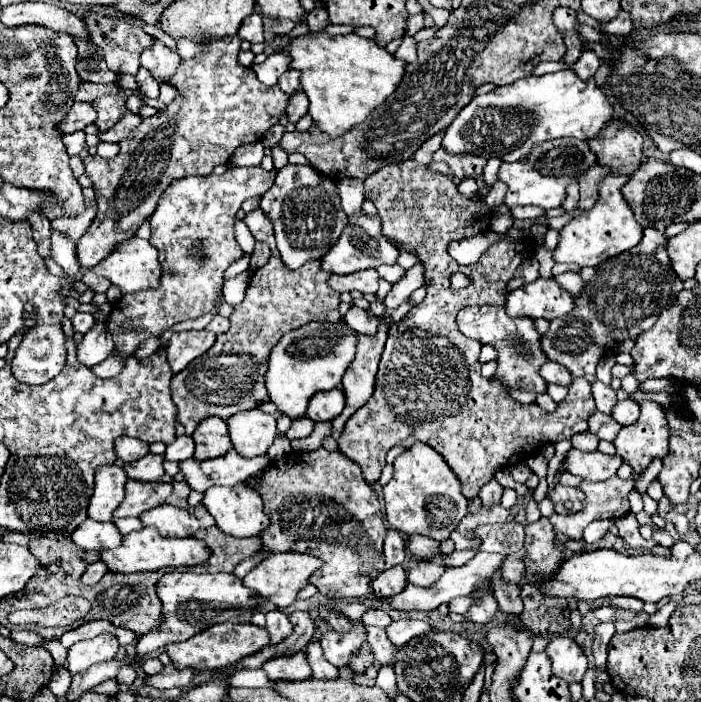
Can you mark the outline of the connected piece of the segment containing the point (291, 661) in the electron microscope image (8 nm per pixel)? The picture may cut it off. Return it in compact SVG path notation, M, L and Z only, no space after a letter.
M302 652L292 654L292 656L272 658L264 664L264 670L272 682L280 682L280 680L300 682L300 680L306 680L312 676L312 670Z

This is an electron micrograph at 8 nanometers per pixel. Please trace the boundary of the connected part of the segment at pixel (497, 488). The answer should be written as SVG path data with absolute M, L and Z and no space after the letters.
M492 478L488 484L484 484L482 486L482 490L480 490L480 500L482 502L498 502L500 500L500 496L502 496L502 486L500 486L500 482L496 480L496 478Z

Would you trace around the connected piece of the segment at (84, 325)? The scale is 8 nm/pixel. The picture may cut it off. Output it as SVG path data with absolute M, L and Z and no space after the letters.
M78 312L78 314L74 314L74 318L72 318L74 330L76 330L76 332L82 332L82 334L88 332L94 322L96 322L96 318L94 318L92 314L84 314L84 312Z

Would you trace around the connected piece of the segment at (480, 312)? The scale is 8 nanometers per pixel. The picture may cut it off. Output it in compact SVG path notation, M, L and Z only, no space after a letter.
M468 306L458 314L458 328L468 338L490 344L498 352L498 366L494 378L508 388L508 396L516 402L530 404L536 396L544 394L548 384L540 376L540 366L548 362L540 350L540 334L532 318L512 318L506 312L506 306Z

